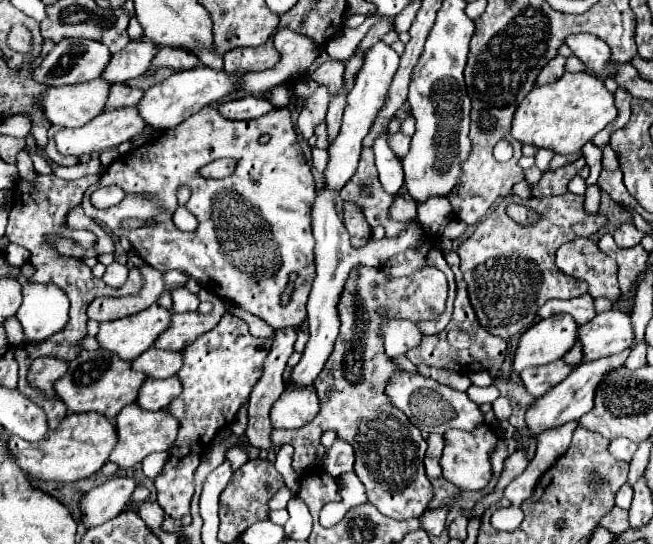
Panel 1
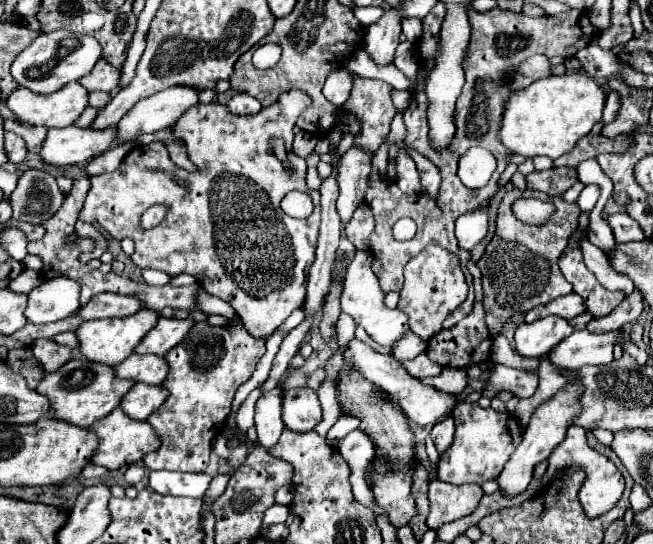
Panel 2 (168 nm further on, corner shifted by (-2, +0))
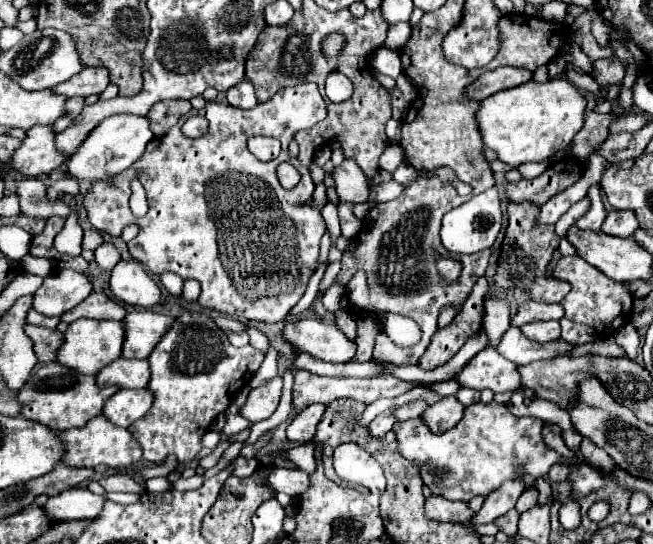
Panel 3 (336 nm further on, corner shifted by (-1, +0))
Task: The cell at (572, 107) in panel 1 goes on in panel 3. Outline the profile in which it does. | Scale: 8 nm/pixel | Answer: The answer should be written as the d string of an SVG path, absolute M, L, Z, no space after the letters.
M552 78L544 84L530 80L484 98L476 112L476 122L484 144L496 152L498 160L518 168L524 162L548 160L558 150L568 148L584 124L584 110L586 98L568 80Z

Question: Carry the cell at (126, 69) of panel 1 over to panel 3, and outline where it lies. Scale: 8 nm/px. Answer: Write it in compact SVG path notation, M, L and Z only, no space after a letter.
M84 68L74 78L66 80L62 84L56 84L50 90L58 96L64 96L64 98L72 98L72 96L86 98L90 94L100 94L106 86L108 86L106 68Z

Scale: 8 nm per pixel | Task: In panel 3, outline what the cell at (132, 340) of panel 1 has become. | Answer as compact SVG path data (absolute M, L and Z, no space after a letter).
M82 318L76 320L68 326L68 330L64 332L64 344L58 350L56 362L72 368L80 374L90 374L96 376L106 364L110 364L112 360L116 360L122 352L122 344L124 344L124 328L122 322L112 322L112 320L90 320L90 318Z

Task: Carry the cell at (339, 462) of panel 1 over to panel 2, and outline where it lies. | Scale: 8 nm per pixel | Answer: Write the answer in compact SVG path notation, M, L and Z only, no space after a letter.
M353 430L349 432L345 438L339 440L339 446L337 446L339 454L343 456L343 460L349 464L349 470L351 470L351 476L349 476L349 482L353 486L353 494L355 498L363 498L363 504L367 508L371 508L375 514L383 512L383 508L379 508L371 496L371 490L369 486L365 484L365 470L369 466L369 462L373 460L373 446L371 442L363 436L363 432L359 430Z

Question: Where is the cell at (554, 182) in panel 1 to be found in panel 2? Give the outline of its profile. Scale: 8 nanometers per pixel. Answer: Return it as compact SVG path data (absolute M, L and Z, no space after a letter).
M549 168L543 172L531 172L527 176L527 188L541 190L541 192L549 194L551 198L561 196L575 182L577 182L575 168Z

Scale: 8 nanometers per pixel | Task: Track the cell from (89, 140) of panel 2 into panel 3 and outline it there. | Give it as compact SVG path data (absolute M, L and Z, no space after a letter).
M34 126L26 132L22 144L14 150L8 166L26 178L62 168L68 158L54 148L54 132L50 126Z

